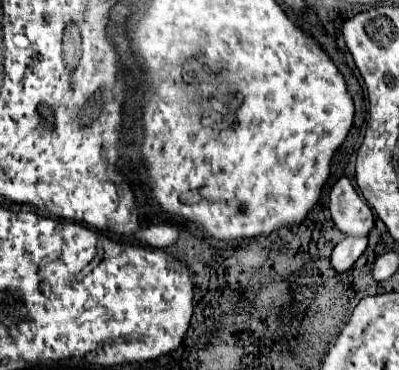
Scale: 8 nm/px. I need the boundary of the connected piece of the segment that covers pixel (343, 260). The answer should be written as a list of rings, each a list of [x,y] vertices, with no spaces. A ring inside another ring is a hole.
[[[344,237],[332,249],[332,255],[330,255],[332,269],[338,273],[346,273],[356,263],[356,259],[364,253],[366,245],[368,245],[366,237]]]

